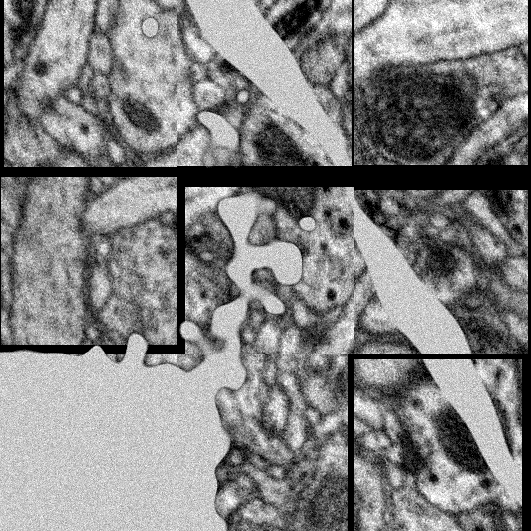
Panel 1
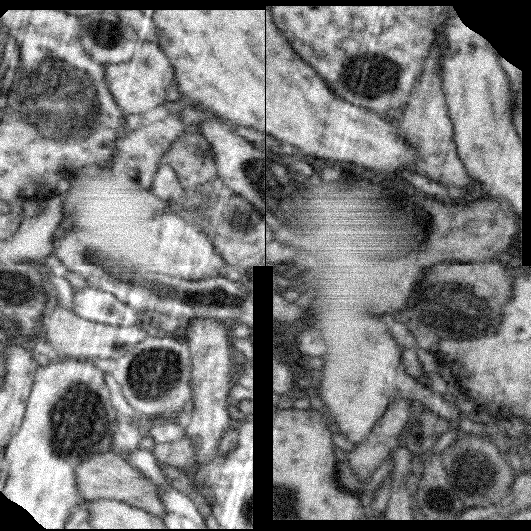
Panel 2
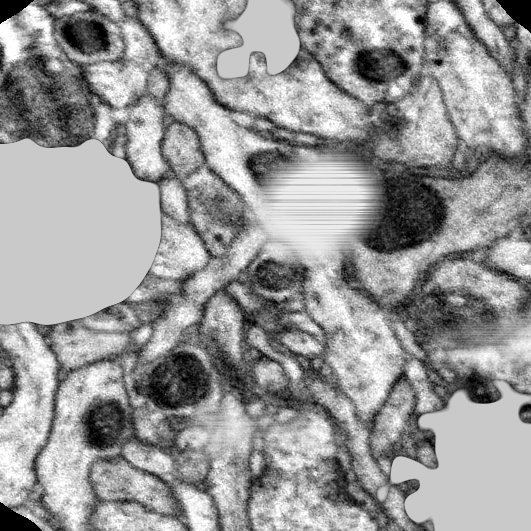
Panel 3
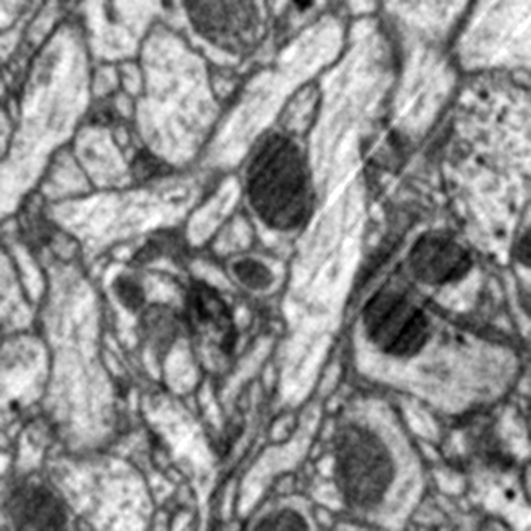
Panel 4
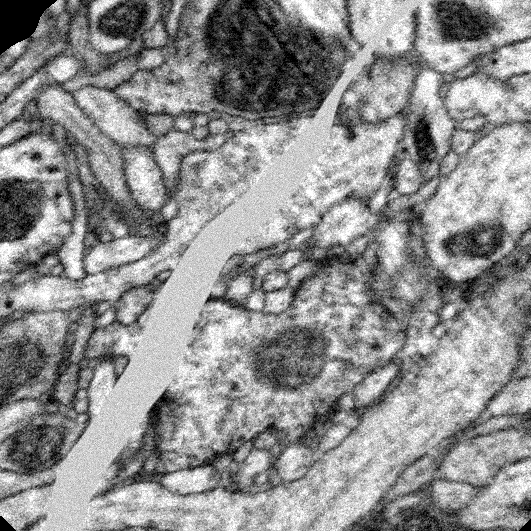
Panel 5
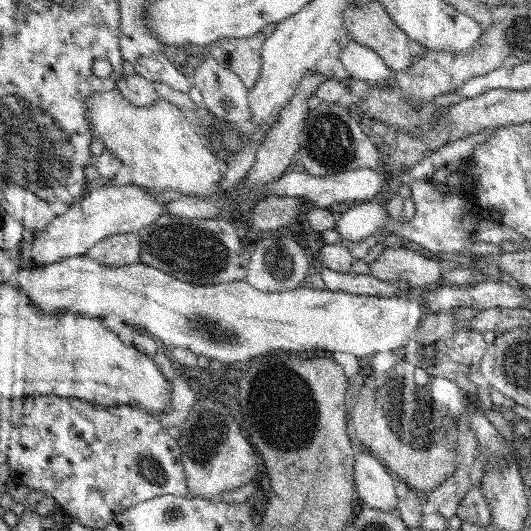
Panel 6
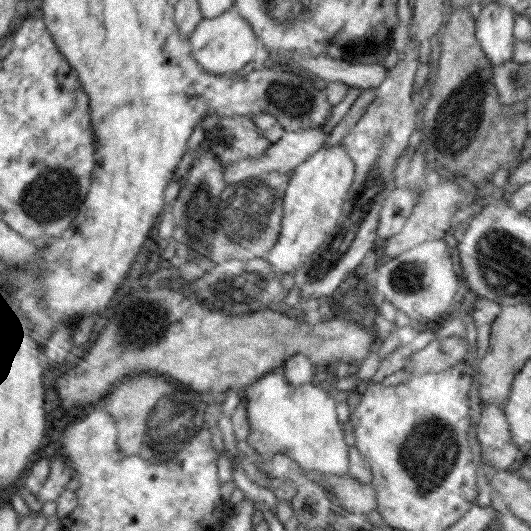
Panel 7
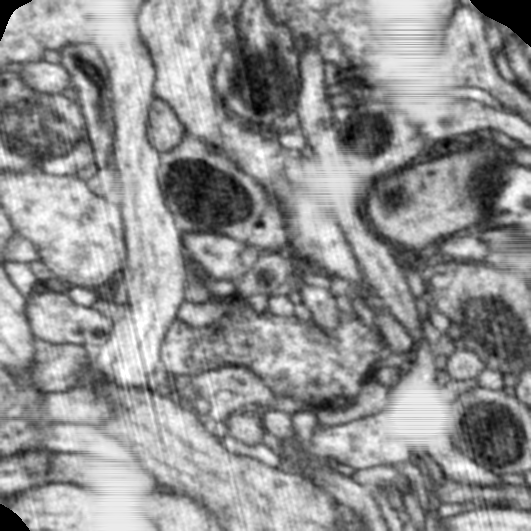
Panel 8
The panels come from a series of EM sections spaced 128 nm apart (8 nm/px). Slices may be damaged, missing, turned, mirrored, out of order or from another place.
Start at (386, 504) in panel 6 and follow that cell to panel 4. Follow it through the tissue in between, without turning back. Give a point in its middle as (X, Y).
(420, 423)

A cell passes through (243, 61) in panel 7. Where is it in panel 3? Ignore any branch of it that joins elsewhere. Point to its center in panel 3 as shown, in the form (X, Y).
(120, 85)

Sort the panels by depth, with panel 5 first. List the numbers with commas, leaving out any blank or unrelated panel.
5, 1, 8, 4, 6, 3, 2, 7

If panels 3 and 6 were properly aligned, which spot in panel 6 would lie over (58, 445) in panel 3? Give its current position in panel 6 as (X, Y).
(326, 0)

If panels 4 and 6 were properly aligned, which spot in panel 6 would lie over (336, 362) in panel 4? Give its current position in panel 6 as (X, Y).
(336, 363)

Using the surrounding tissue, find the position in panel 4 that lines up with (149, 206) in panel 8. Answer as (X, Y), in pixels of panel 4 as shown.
(237, 139)

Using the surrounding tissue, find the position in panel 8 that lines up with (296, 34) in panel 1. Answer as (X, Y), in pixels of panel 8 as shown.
(114, 123)

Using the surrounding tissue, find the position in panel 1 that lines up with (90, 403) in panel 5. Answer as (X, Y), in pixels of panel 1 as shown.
(240, 502)

